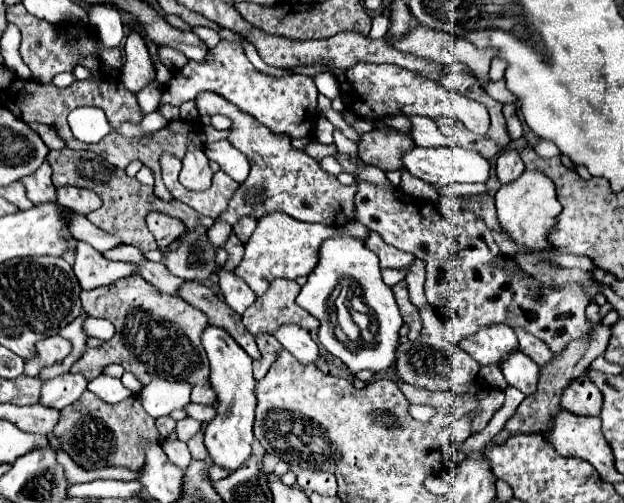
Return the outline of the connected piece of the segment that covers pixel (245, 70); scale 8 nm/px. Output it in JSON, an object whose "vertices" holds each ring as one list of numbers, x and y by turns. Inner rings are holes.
{"vertices":[[222,40,216,48,212,48,208,56,212,58,212,62,208,62,208,64,198,64,198,62,192,62,190,60,184,68,174,70,172,80,162,90,162,100,160,102,162,104,168,102,168,104,174,104,174,106,180,106,186,100,194,100,198,92,210,90,210,92,216,92,216,94,224,96,228,102,236,104,242,112,254,116,260,124,268,126,274,134,288,134,290,138,312,138,312,122,316,118,316,106,318,106,318,100,316,98,318,98,318,90,316,90,314,80,310,76,294,74,294,76,286,76,286,78,274,78,274,76,262,74,262,72,258,72,248,62,242,46,236,44,236,42,228,42,228,40]]}

